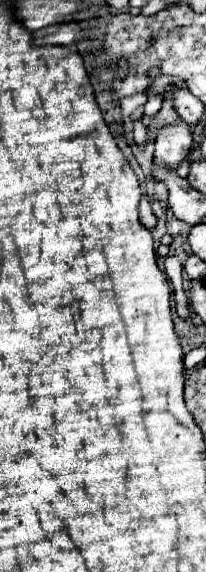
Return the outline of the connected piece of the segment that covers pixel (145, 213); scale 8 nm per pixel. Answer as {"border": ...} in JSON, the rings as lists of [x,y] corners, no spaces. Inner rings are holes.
{"border":[[[147,196],[141,198],[141,206],[139,206],[139,212],[141,212],[141,222],[147,230],[153,230],[155,224],[157,224],[157,216],[153,214],[153,208],[151,208],[151,202]]]}

